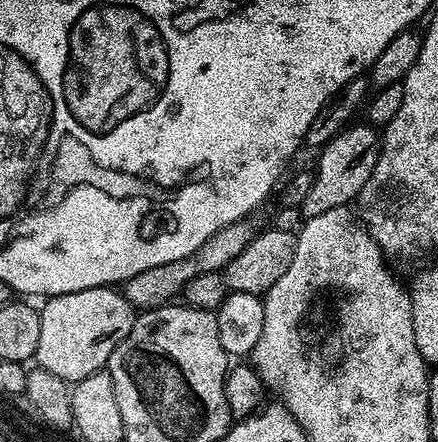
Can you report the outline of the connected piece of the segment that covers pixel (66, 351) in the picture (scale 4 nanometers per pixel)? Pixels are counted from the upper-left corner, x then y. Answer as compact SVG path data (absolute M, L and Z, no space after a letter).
M112 286L54 295L46 303L49 304L40 308L39 347L35 363L47 369L47 373L63 377L70 385L102 370L108 364L115 345L119 345L119 341L123 341L133 328L135 308L120 290Z

